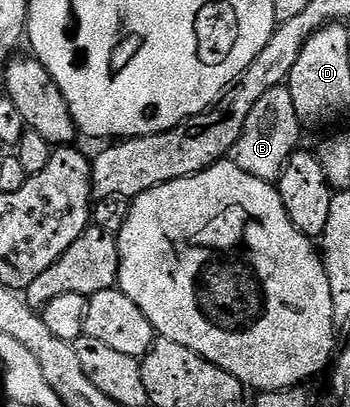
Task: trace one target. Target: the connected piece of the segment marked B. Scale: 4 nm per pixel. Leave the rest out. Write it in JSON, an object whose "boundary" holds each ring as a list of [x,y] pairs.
{"boundary":[[[287,84],[274,87],[274,91],[266,91],[258,103],[254,103],[254,111],[250,111],[250,119],[246,119],[246,127],[242,127],[242,135],[238,135],[238,143],[234,143],[230,160],[246,175],[254,175],[258,179],[272,183],[279,178],[286,163],[297,152],[302,126],[298,119],[298,111],[294,111],[294,99],[290,99]]]}

